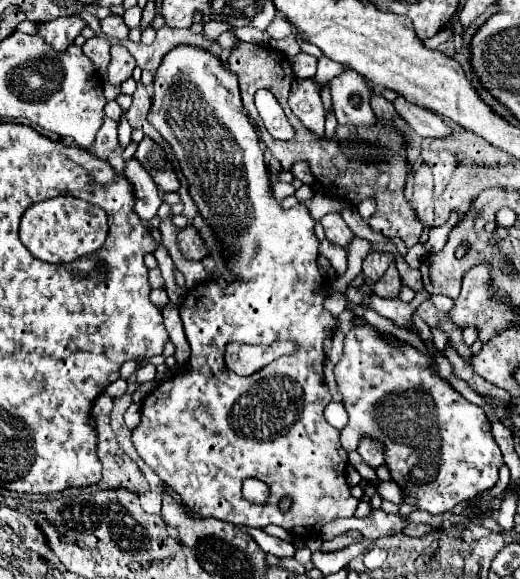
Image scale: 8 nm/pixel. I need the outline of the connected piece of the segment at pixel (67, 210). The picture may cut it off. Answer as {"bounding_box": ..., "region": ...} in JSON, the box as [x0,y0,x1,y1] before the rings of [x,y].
{"bounding_box":[20,195,108,263],"region":[[[60,195],[32,205],[20,221],[20,241],[40,261],[72,263],[88,253],[98,251],[108,235],[104,209],[90,205],[72,195]]]}

